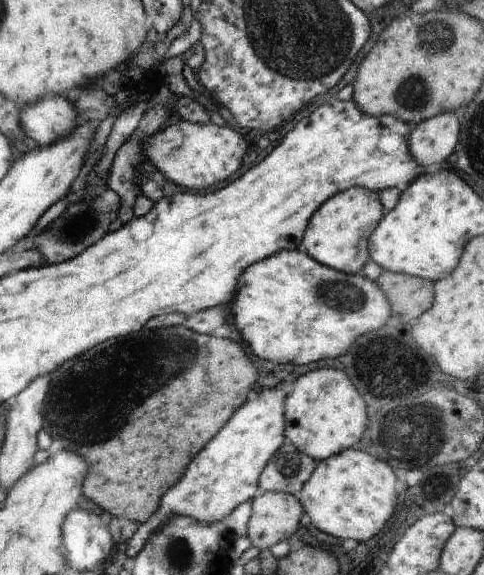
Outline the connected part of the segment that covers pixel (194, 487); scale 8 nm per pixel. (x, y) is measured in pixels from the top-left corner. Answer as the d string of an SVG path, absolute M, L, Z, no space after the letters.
M283 386L264 388L256 399L247 399L238 407L238 411L234 411L226 427L218 431L218 435L198 453L198 457L194 457L178 485L164 493L159 508L127 540L127 557L136 557L150 535L173 517L190 517L206 524L217 523L228 517L236 506L251 501L260 494L260 473L287 442L284 435L284 399L289 394L288 390L288 387Z

